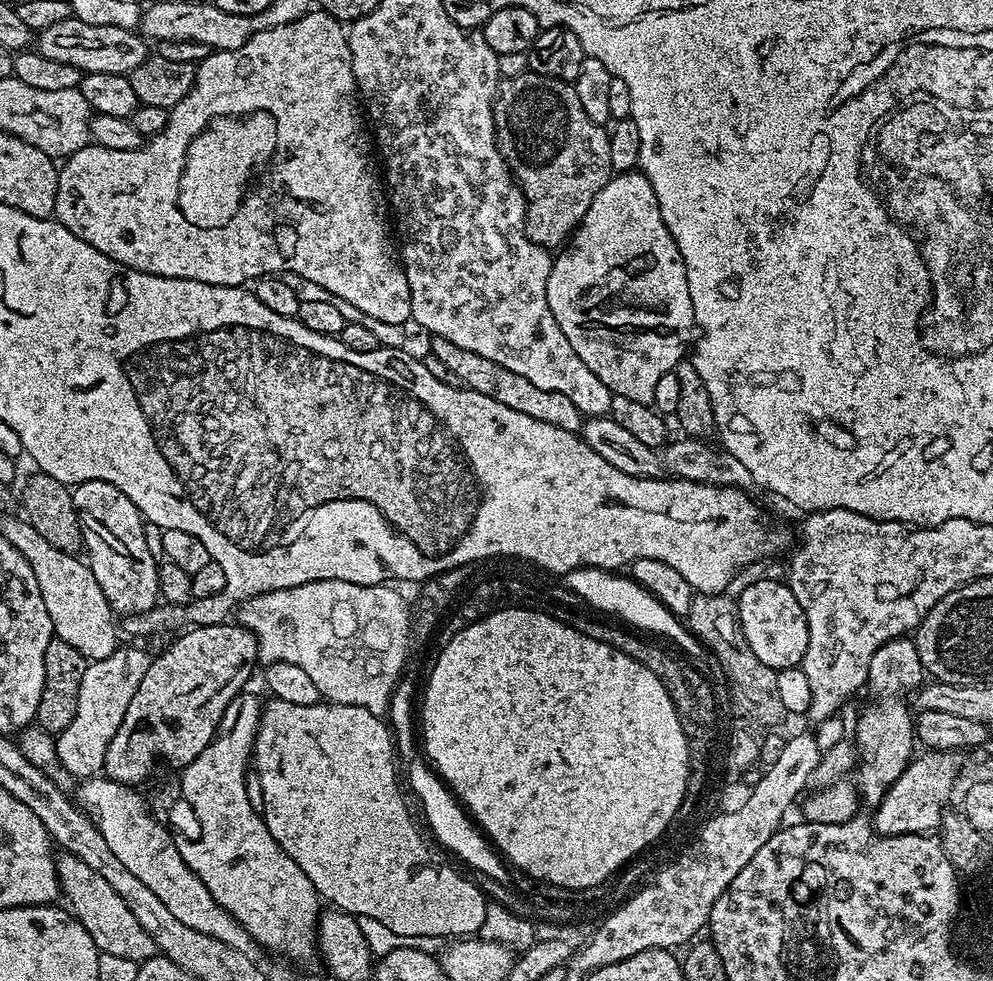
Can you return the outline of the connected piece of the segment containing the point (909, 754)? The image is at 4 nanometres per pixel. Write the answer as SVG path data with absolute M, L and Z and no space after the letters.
M899 636L897 640L886 642L874 654L868 663L868 682L867 691L872 691L873 700L865 706L860 712L860 717L856 720L856 740L854 747L858 753L858 763L854 768L854 783L861 801L864 800L869 806L879 804L880 799L888 793L888 787L893 784L908 768L908 761L913 759L912 744L914 745L914 720L909 714L904 704L904 694L908 691L911 693L926 680L926 673L923 668L913 666L916 660L916 642L915 639L908 636Z

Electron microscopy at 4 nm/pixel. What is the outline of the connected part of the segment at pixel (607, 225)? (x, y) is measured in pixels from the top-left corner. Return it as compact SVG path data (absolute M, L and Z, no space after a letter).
M640 170L615 173L598 194L594 194L594 202L590 202L590 210L580 219L580 225L576 227L570 239L555 253L550 278L546 282L546 302L550 302L550 314L554 314L554 322L562 326L562 334L566 334L566 342L574 346L574 354L590 366L590 370L605 386L612 391L613 396L630 398L633 402L652 404L652 391L661 378L667 372L673 371L680 360L685 359L690 348L690 341L694 336L694 310L690 302L690 290L686 282L686 266L682 262L682 254L670 234L666 230L666 222L662 222L662 214L658 210L658 198L654 198L654 186L644 177Z

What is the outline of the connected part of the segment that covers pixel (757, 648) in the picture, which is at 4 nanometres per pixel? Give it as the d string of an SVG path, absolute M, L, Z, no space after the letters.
M756 580L746 585L738 595L738 611L742 634L746 634L750 650L754 650L754 655L766 662L766 666L779 670L803 665L808 641L806 614L802 614L802 606L798 606L798 598L794 598L787 583Z

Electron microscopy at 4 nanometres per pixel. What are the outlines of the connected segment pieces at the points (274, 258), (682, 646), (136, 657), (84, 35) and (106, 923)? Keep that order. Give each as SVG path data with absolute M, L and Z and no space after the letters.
M310 10L307 15L294 22L286 22L286 26L274 26L254 34L254 38L250 38L246 46L238 46L238 50L213 51L205 56L208 57L199 61L196 69L194 86L188 91L186 98L182 98L182 102L170 109L163 132L141 143L134 150L110 150L101 144L90 142L63 161L59 169L55 219L62 226L66 226L66 230L82 238L82 242L94 246L94 250L139 272L206 282L227 288L244 286L257 278L273 274L293 272L330 290L332 297L341 305L349 309L357 308L364 315L361 317L377 325L407 325L412 319L410 286L404 273L397 241L394 239L394 228L390 223L390 200L386 195L386 184L382 179L377 157L374 155L374 140L366 127L366 120L358 103L358 89L345 25L330 14Z
M575 568L567 573L566 587L574 592L581 601L593 611L608 614L616 614L625 625L635 631L650 632L664 638L668 638L677 649L701 657L704 647L701 642L687 629L685 623L679 617L666 610L664 606L639 583L627 575L619 574L607 569L600 568Z
M132 646L118 647L108 658L91 661L82 676L78 710L66 730L57 735L57 754L61 764L74 777L87 779L103 771L106 748L125 718L126 709L149 669L151 655Z
M75 18L57 22L55 26L46 26L35 37L34 48L42 54L42 58L54 58L54 62L67 62L74 66L81 74L93 72L94 74L118 74L127 76L128 73L138 70L142 62L146 62L150 55L149 41L136 30L122 30L118 26L90 26Z
M65 852L56 859L56 874L63 897L72 904L70 908L73 915L94 938L94 944L100 952L130 958L139 964L157 955L158 949L153 938L139 925L134 914L127 909L106 878L102 878L76 855Z

